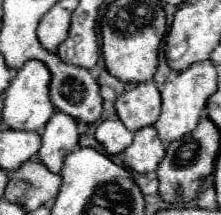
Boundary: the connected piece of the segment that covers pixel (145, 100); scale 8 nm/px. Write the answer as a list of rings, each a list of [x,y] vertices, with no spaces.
[[[154,81],[130,85],[118,99],[116,99],[116,113],[120,121],[136,133],[142,127],[154,125],[160,117],[160,91]]]

